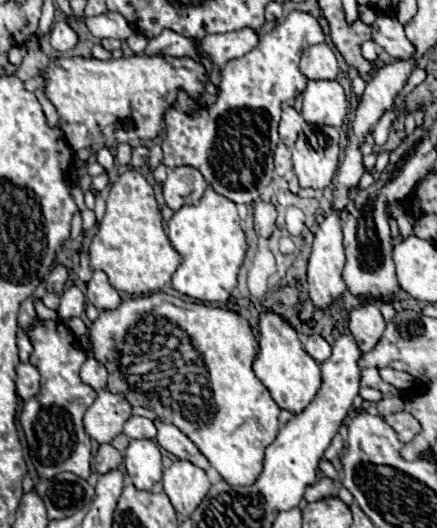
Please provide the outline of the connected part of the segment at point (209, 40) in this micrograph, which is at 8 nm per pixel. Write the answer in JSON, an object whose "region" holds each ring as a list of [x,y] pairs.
{"region":[[[244,28],[244,30],[236,30],[236,32],[228,32],[228,34],[210,34],[206,38],[202,38],[198,42],[200,50],[208,52],[210,60],[212,60],[212,82],[218,86],[220,80],[220,68],[232,60],[232,58],[240,58],[244,54],[248,54],[250,50],[254,50],[260,42],[260,34],[252,28]]]}

